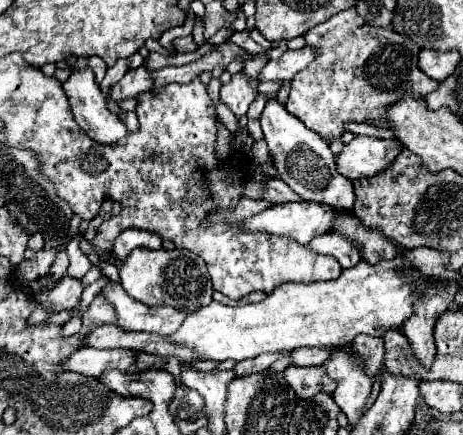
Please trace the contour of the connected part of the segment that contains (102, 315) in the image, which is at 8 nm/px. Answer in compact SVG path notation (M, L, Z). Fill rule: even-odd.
M95 298L93 304L85 310L81 332L87 334L89 328L93 328L97 324L115 324L115 312L113 312L111 304L107 304L107 300L103 300L103 298Z

